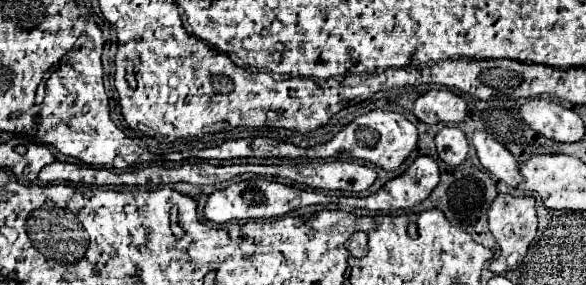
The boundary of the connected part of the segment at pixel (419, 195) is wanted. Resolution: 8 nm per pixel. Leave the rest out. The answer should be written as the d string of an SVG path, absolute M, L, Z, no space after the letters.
M420 155L404 175L388 181L374 195L366 197L366 199L346 197L346 199L342 199L342 205L362 207L368 211L394 213L394 211L410 209L410 207L422 203L434 191L434 187L438 183L440 183L438 163L428 155Z

